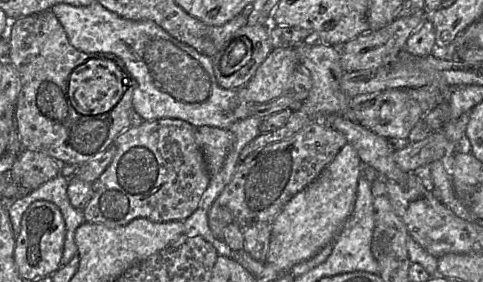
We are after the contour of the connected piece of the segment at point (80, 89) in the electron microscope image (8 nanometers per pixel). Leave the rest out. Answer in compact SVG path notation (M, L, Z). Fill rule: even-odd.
M89 59L69 77L68 96L87 115L111 111L123 93L123 70L111 60Z

